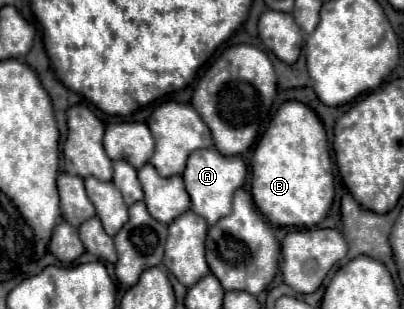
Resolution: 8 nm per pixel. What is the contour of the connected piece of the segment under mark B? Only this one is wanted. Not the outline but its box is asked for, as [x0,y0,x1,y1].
[252,101,334,225]

